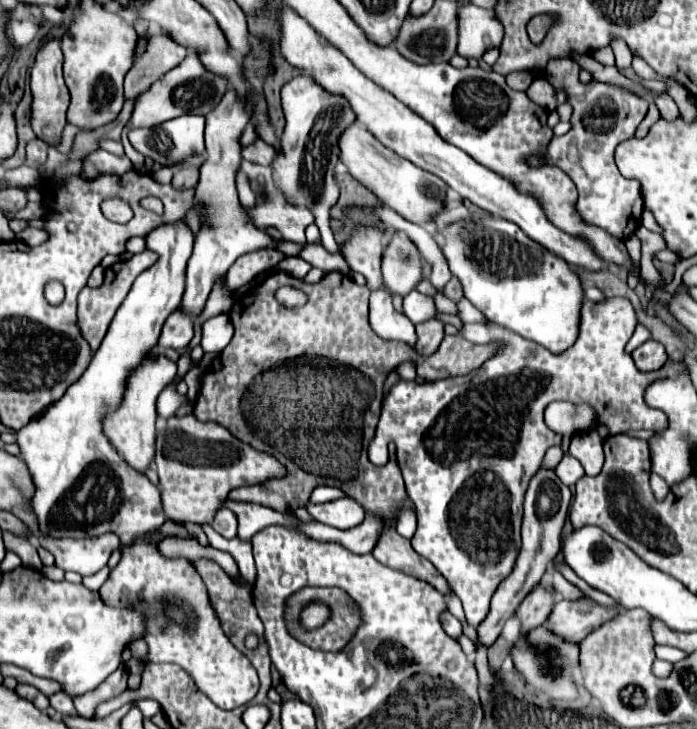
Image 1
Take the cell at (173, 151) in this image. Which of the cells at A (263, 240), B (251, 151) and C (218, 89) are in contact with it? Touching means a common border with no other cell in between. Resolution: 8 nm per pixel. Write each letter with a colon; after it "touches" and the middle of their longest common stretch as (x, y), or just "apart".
A: touches (203, 134)
B: apart
C: touches (168, 120)

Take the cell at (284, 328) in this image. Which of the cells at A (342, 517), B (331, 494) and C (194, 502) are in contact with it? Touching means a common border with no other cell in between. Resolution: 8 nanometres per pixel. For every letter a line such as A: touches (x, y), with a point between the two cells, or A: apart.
A: touches (356, 502)
B: touches (325, 485)
C: touches (250, 446)

